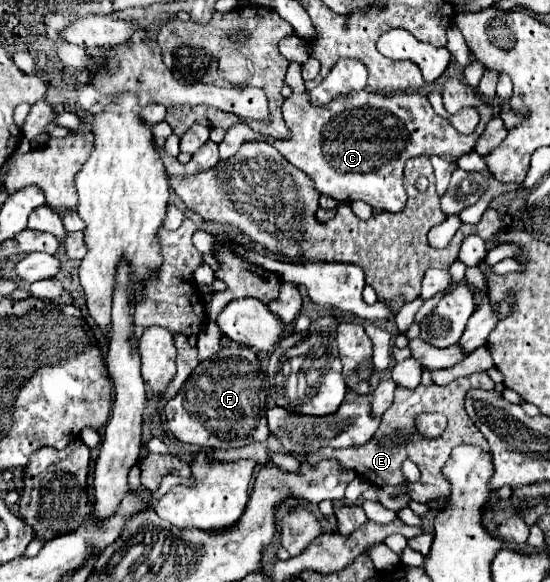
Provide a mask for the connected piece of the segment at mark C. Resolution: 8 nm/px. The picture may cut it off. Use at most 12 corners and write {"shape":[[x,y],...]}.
{"shape":[[420,92],[284,100],[268,140],[336,202],[402,212],[404,162],[458,162],[494,108],[458,134]]}

